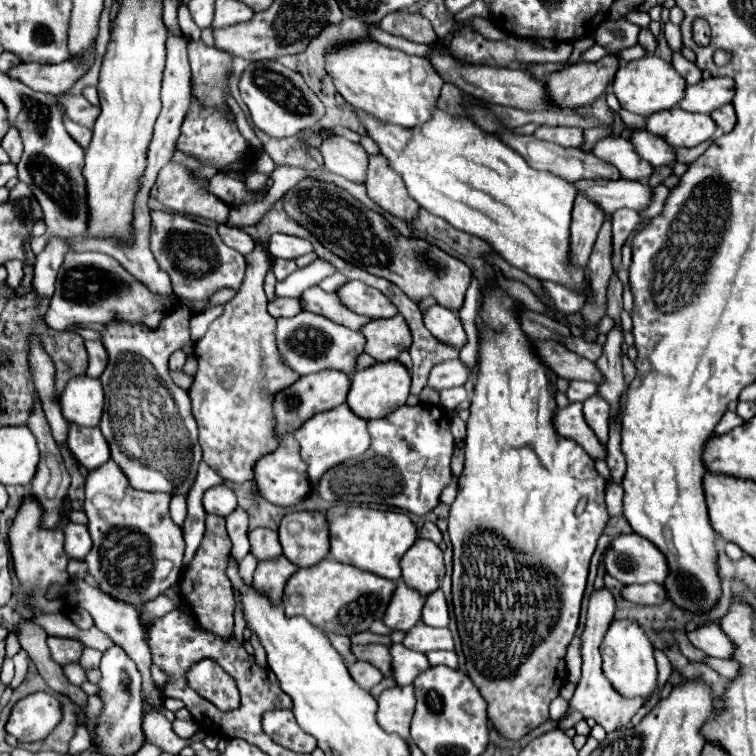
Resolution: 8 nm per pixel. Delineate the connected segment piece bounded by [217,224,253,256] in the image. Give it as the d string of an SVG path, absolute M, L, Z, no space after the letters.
M221 224L217 230L219 230L221 240L223 240L227 246L231 246L231 248L239 250L243 256L245 256L245 254L249 254L249 252L253 250L253 238L251 238L249 234L245 234L241 228Z

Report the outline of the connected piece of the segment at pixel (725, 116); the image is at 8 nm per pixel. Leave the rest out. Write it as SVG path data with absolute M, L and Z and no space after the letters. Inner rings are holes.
M725 104L715 112L711 112L711 118L721 128L721 132L731 132L735 126L735 108L731 104Z

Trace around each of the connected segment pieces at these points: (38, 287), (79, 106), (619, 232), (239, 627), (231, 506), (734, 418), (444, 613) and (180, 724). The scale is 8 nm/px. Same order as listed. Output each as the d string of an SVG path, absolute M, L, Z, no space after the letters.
M53 238L45 246L45 250L37 256L35 276L33 276L33 290L39 296L53 296L57 270L61 268L63 256L67 252L69 252L69 248L65 248L65 240L63 238Z
M61 94L57 96L57 104L65 110L67 118L81 124L81 126L87 126L87 128L93 128L97 116L99 116L99 108L89 104L85 100L85 96L73 96L73 94Z
M617 210L611 214L613 224L613 268L617 270L621 264L621 246L627 240L629 234L637 230L637 226L643 222L643 218L635 210Z
M234 590L233 592L236 601L236 607L234 611L235 638L237 638L237 642L239 642L241 646L243 646L243 632L245 632L245 620L241 604L241 596L239 592L237 592L237 590Z
M213 486L213 488L209 488L209 492L205 492L203 506L205 506L207 514L229 516L237 508L237 498L235 498L233 490L229 490L227 486Z
M725 412L725 416L721 418L721 422L715 428L715 434L725 434L725 432L729 432L741 424L743 424L743 420L735 412Z
M441 590L429 594L423 606L423 624L427 626L447 626L449 624L449 608Z
M175 720L173 722L173 730L177 732L177 736L181 736L183 740L189 740L189 738L193 738L195 736L195 732L197 732L197 724L193 722L193 720Z

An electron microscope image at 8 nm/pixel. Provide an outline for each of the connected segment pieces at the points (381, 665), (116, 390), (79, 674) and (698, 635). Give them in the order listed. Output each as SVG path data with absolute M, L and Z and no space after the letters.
M363 644L351 646L351 652L359 658L359 660L367 660L373 666L377 666L383 676L391 676L391 656L389 656L389 648L383 644Z
M177 308L173 310L159 326L157 330L147 328L145 324L137 322L109 322L105 324L105 330L101 332L101 342L107 350L107 368L99 376L103 390L105 390L105 408L103 408L103 418L101 418L101 432L109 444L111 458L119 468L123 468L129 486L143 490L143 492L165 492L169 496L187 496L195 476L197 476L197 466L201 462L201 446L197 442L197 424L195 418L191 416L191 400L185 390L173 384L169 376L169 356L175 350L185 348L191 344L191 334L189 334L189 320L191 312L187 308Z
M73 662L73 664L67 664L63 666L63 672L65 672L65 678L77 686L81 686L87 678L85 678L85 670L81 668L79 662Z
M717 624L699 626L693 632L689 632L687 638L695 648L705 652L707 656L729 658L733 654L733 642L723 634L723 630Z

